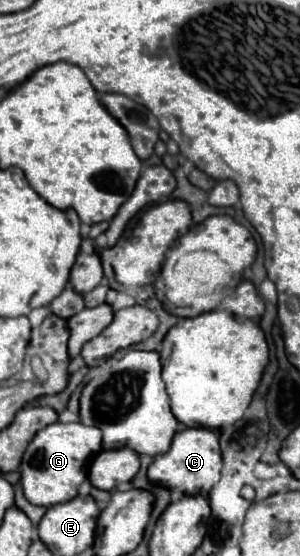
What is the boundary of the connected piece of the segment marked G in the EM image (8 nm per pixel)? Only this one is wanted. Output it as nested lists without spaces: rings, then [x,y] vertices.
[[[60,421],[44,427],[28,443],[22,457],[20,483],[26,499],[42,507],[74,499],[78,495],[78,485],[86,481],[90,459],[100,451],[102,451],[102,431],[98,431],[98,427],[88,427],[84,423],[60,423]]]

